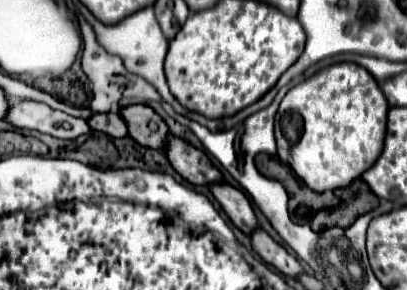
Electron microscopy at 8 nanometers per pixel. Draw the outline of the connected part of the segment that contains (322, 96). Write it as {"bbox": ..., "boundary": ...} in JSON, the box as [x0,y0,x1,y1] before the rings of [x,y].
{"bbox":[275,63,387,193],"boundary":[[[337,63],[325,67],[283,97],[275,115],[277,155],[291,165],[311,191],[323,193],[347,187],[381,155],[387,111],[383,91],[361,65]]]}

